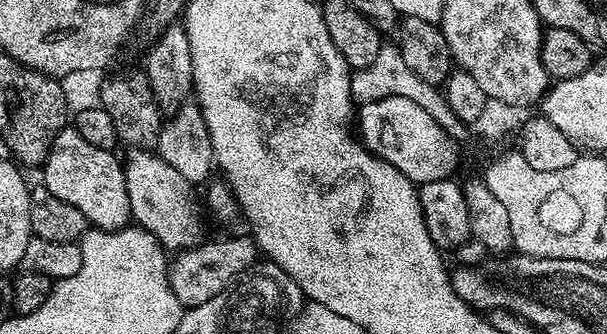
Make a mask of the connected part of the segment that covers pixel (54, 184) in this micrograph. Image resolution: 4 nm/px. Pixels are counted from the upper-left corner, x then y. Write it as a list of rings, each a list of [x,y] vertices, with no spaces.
[[[66,127],[54,139],[54,143],[48,152],[48,158],[45,159],[42,166],[42,183],[50,191],[50,195],[58,195],[62,203],[70,203],[70,207],[78,207],[82,215],[88,220],[89,226],[98,229],[126,229],[129,228],[132,221],[132,212],[130,211],[130,195],[126,195],[126,175],[121,158],[116,158],[117,154],[111,149],[94,147],[78,135],[74,127]]]

